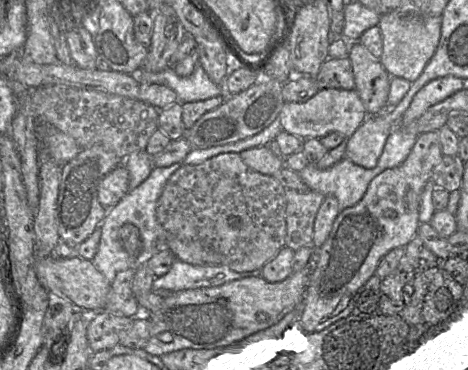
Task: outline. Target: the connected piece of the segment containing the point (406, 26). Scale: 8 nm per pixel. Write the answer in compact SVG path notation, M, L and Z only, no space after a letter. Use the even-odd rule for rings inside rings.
M383 10L378 24L382 32L383 52L380 62L391 77L402 77L413 83L434 55L441 35L442 16L403 15Z

